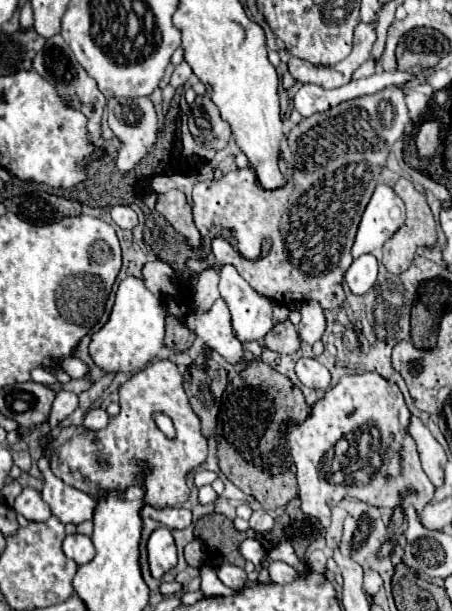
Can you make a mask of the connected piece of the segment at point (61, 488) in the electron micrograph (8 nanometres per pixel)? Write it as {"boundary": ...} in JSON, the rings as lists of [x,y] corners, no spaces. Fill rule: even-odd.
{"boundary":[[[43,455],[39,459],[39,469],[43,473],[43,499],[51,507],[51,513],[59,517],[63,523],[81,523],[87,519],[93,519],[95,515],[95,499],[89,495],[83,495],[79,489],[65,485],[59,481],[49,463],[49,455]]]}

